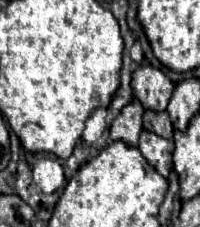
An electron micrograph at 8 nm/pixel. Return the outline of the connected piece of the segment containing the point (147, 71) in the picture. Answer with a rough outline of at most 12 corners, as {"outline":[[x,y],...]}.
{"outline":[[140,66],[132,90],[146,110],[164,112],[174,84],[162,70]]}

